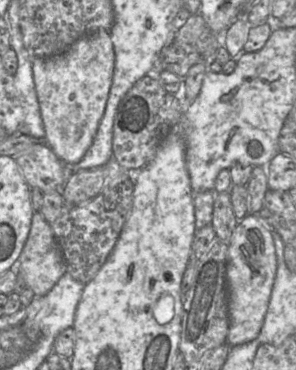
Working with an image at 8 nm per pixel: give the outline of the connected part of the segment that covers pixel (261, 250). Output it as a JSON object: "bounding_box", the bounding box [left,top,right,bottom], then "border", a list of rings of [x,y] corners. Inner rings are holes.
{"bounding_box":[226,214,277,347],"border":[[[255,214],[239,220],[228,244],[226,280],[229,331],[226,343],[232,347],[254,340],[262,327],[277,270],[272,234]]]}

